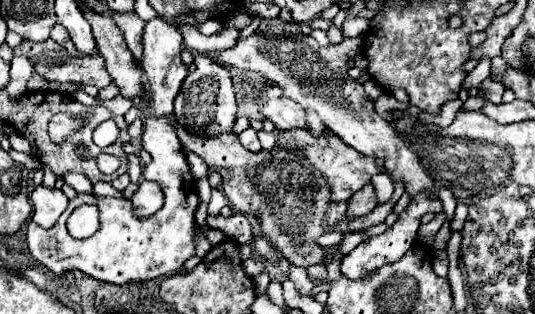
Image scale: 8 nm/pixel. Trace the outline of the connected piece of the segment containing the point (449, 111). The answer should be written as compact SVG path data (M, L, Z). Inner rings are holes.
M457 98L457 100L449 100L447 104L443 104L443 108L441 108L435 116L431 116L429 112L421 112L421 114L419 114L419 120L421 120L423 124L435 124L435 126L447 128L455 119L462 105L463 102L459 100L459 98Z

